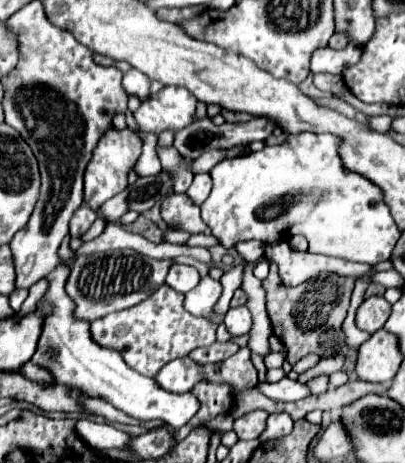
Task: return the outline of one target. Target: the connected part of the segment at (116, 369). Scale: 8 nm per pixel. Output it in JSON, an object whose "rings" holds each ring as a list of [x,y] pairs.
{"rings":[[[59,263],[59,267],[55,267],[45,277],[49,281],[49,287],[45,295],[37,301],[37,305],[51,303],[53,311],[43,319],[43,331],[37,343],[37,351],[31,357],[31,363],[47,369],[53,375],[55,383],[73,387],[89,397],[101,397],[107,403],[111,403],[115,409],[127,413],[133,419],[139,419],[139,421],[159,419],[169,423],[173,429],[175,427],[181,429],[197,413],[199,401],[191,393],[177,395],[177,393],[163,391],[153,379],[147,379],[131,371],[131,367],[127,367],[119,351],[113,351],[109,347],[101,347],[99,343],[95,343],[91,337],[89,321],[75,317],[75,301],[65,291],[69,275],[71,275],[71,267],[65,263]]]}

